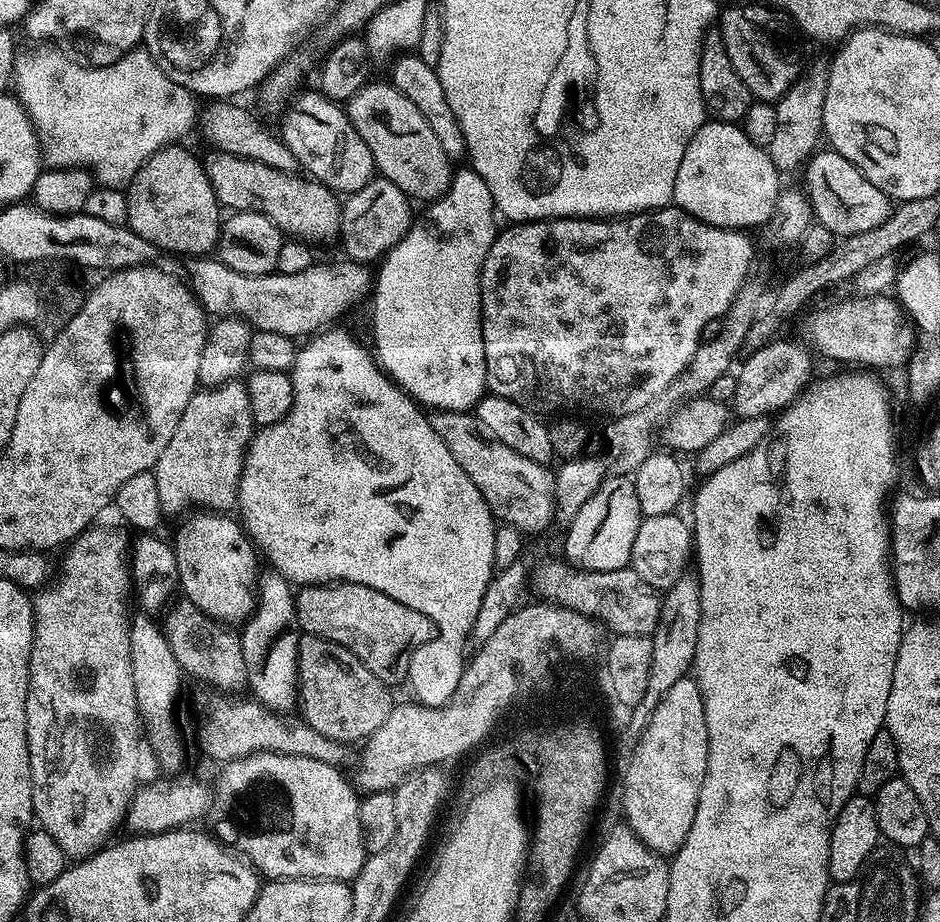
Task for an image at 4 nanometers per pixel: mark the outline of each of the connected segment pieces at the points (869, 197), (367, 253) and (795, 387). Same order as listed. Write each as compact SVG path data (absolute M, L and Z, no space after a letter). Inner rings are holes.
M831 150L817 151L809 159L803 172L803 187L812 204L813 217L822 227L829 228L834 237L841 238L874 230L888 220L890 201L887 194L878 190L878 186L874 186L874 182L863 176L850 161L842 158L842 154Z
M383 178L369 180L362 190L351 193L340 209L339 239L344 240L343 255L357 262L383 257L412 229L412 207L413 201L394 182Z
M776 338L771 344L743 357L744 365L741 366L740 372L735 373L736 389L730 405L731 411L737 417L771 417L789 407L813 379L813 353L803 343L791 344L790 341L782 339Z

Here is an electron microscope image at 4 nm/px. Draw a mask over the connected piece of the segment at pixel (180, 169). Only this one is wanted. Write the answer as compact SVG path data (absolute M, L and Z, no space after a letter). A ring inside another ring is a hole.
M169 143L159 148L138 170L138 174L128 185L127 228L142 239L152 243L161 253L181 252L184 258L204 258L208 252L220 243L220 226L222 223L222 205L216 199L216 191L208 177L208 169L188 148L180 148L179 143Z

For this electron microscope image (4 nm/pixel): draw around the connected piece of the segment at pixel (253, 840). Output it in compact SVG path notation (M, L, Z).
M250 752L227 761L221 768L224 769L216 785L210 788L207 819L216 823L215 835L235 849L261 877L272 880L355 880L366 859L358 822L361 797L337 765L294 754Z

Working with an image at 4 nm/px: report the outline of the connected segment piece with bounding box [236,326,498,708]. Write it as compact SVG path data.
M332 326L327 330L321 330L311 338L305 339L299 345L296 353L296 360L293 361L290 375L292 378L292 405L288 412L281 420L273 424L265 424L253 435L252 440L249 441L247 449L244 454L244 465L240 474L240 485L236 494L236 503L238 505L238 519L245 532L248 533L249 540L258 549L259 555L264 556L269 560L271 567L279 572L281 576L288 579L289 584L293 586L307 586L310 584L331 584L333 582L343 582L345 584L365 584L374 590L378 590L382 594L386 594L390 598L394 598L398 602L402 602L402 606L410 606L410 610L418 610L418 614L426 614L426 618L430 618L436 627L436 636L430 642L426 642L426 646L422 646L414 654L414 658L410 658L410 670L408 671L408 678L406 681L407 687L412 687L412 692L417 701L426 706L442 706L452 699L454 690L458 690L458 682L464 673L464 666L466 663L466 652L464 656L464 647L467 646L468 640L472 636L472 627L478 618L478 606L482 606L482 594L486 594L486 586L492 581L494 575L495 560L494 550L496 549L496 533L498 531L498 521L492 515L490 506L486 506L486 502L482 498L482 494L478 490L478 486L474 486L474 482L470 482L470 478L466 478L466 474L462 470L462 466L458 466L458 462L454 462L454 454L450 454L450 450L446 450L446 442L442 442L442 438L434 430L434 426L430 426L428 416L425 409L421 407L417 401L413 400L383 368L380 367L375 355L371 351L368 352L351 336L348 332L343 332L342 329L336 328L340 326Z

